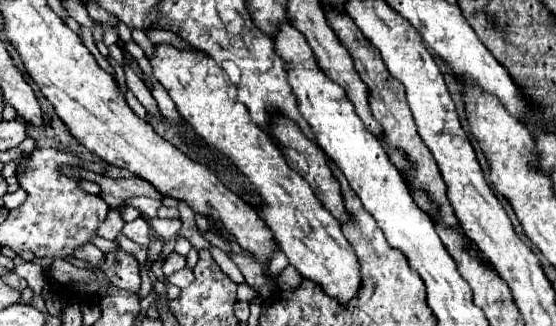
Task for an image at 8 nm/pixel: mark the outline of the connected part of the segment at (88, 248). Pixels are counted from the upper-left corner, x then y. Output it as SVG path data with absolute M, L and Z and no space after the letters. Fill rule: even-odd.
M86 243L84 247L76 247L76 255L74 257L80 259L80 261L90 263L94 269L100 269L104 265L104 261L106 261L104 253L96 245L92 245L92 243Z

